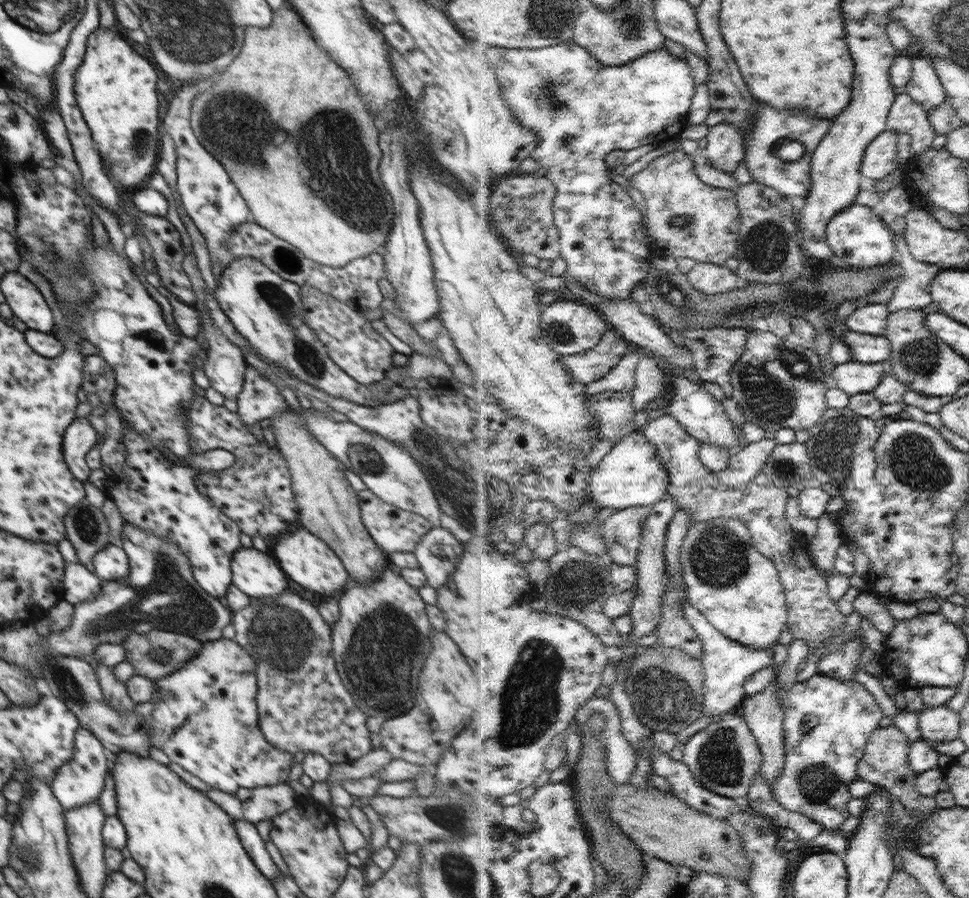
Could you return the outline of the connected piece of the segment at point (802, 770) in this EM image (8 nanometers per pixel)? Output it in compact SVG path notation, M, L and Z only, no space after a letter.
M817 672L811 679L799 682L790 691L790 697L785 703L785 737L787 744L787 767L777 778L774 788L775 797L788 810L806 814L832 830L850 818L848 804L852 800L852 783L859 776L859 764L866 754L866 747L884 720L884 708L876 699L876 695L858 679L840 680L822 672Z

